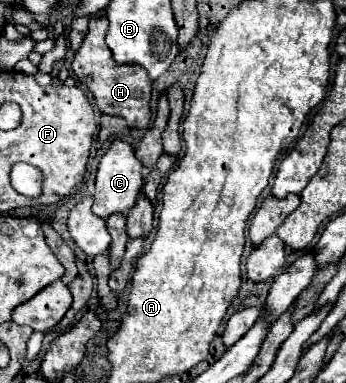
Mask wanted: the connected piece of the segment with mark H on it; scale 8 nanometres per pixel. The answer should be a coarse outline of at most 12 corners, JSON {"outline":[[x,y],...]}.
{"outline":[[107,18],[89,20],[73,76],[103,114],[129,128],[151,120],[151,84],[137,64],[117,64]]}

